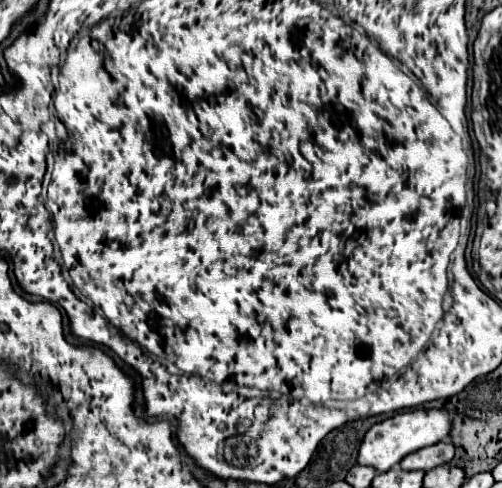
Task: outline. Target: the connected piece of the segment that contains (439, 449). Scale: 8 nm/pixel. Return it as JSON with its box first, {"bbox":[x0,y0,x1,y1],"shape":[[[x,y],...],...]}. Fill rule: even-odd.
{"bbox":[400,441,454,471],"shape":[[[442,441],[406,455],[400,461],[400,467],[404,471],[430,471],[438,465],[452,461],[452,457],[454,457],[454,445],[450,441]]]}

